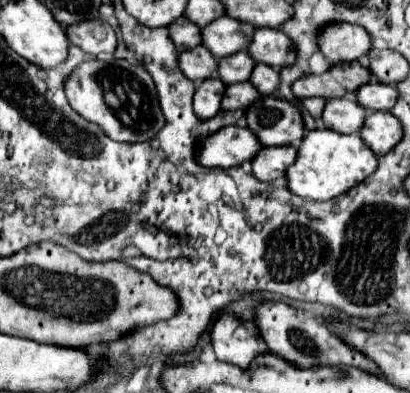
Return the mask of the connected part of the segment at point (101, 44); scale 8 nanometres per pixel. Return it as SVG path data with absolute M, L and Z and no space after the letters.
M89 20L87 24L75 24L75 28L67 28L67 36L71 44L77 44L81 50L97 56L101 52L113 54L117 50L117 38L113 28L101 20Z

